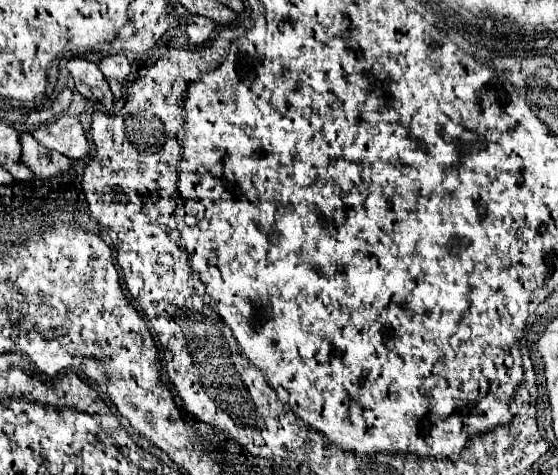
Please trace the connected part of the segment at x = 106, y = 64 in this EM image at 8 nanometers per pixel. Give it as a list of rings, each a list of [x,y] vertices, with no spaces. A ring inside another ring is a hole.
[[[110,55],[110,57],[104,57],[98,61],[98,67],[100,71],[104,73],[112,93],[114,93],[114,99],[122,99],[122,87],[124,87],[124,81],[130,73],[130,61],[126,59],[126,55]]]

